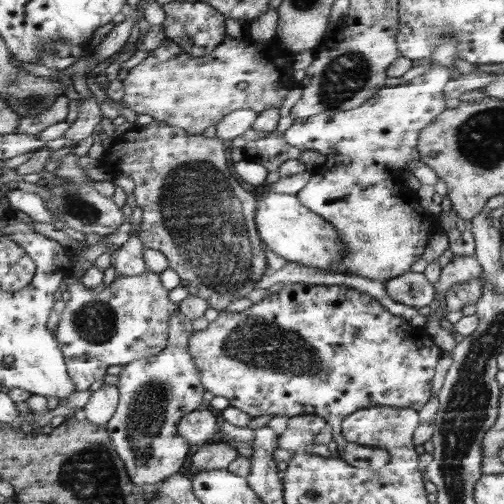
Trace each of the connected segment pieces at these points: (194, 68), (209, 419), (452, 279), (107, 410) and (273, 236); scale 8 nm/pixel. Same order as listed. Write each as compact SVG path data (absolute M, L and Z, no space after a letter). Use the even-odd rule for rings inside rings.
M248 35L243 38L227 36L218 47L204 56L191 56L179 44L164 39L158 48L151 50L137 66L128 70L123 80L123 102L135 113L149 114L154 121L182 128L192 135L202 135L210 126L217 126L224 116L240 110L265 112L268 108L282 108L286 95L300 83L292 77L294 54L280 45L276 38L258 42ZM240 82L246 82L246 89L238 89Z
M207 407L189 412L180 419L178 431L193 448L210 444L221 435L218 418Z
M455 255L444 268L441 268L439 284L434 284L438 294L445 294L445 290L453 284L460 284L473 278L478 278L483 274L482 266L476 261L474 256Z
M104 383L90 396L83 408L85 419L92 424L104 426L113 417L118 402L118 386Z
M257 188L259 197L254 221L260 232L262 242L268 250L274 252L289 263L297 263L306 267L328 269L334 261L340 261L344 255L344 246L340 244L340 236L335 225L323 219L319 213L312 212L296 195L274 193Z

